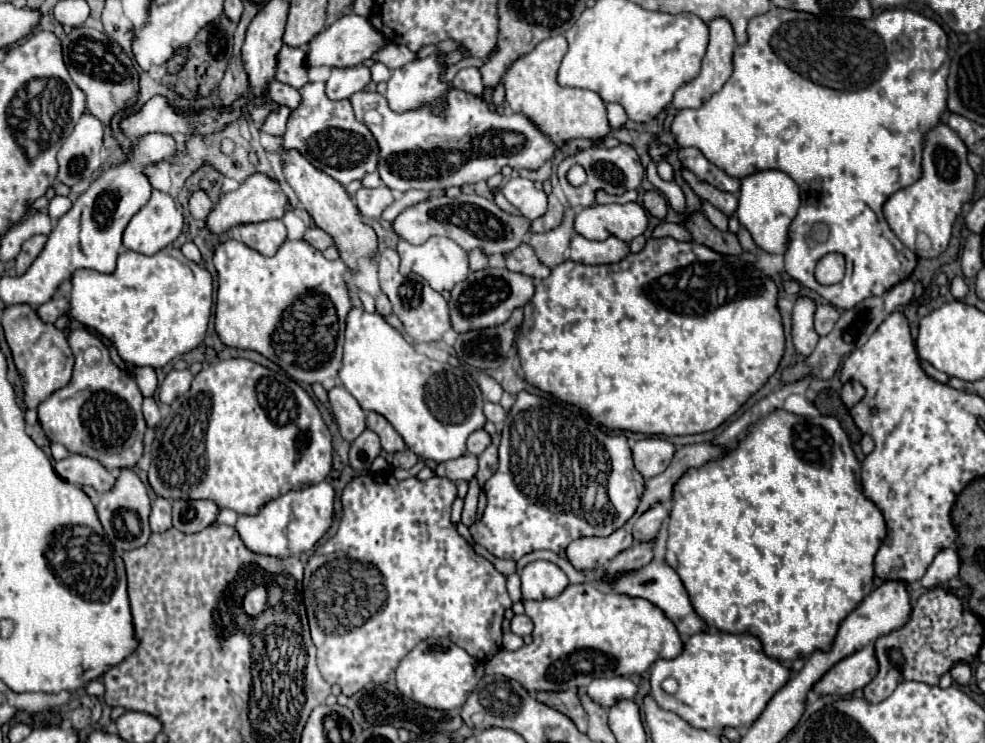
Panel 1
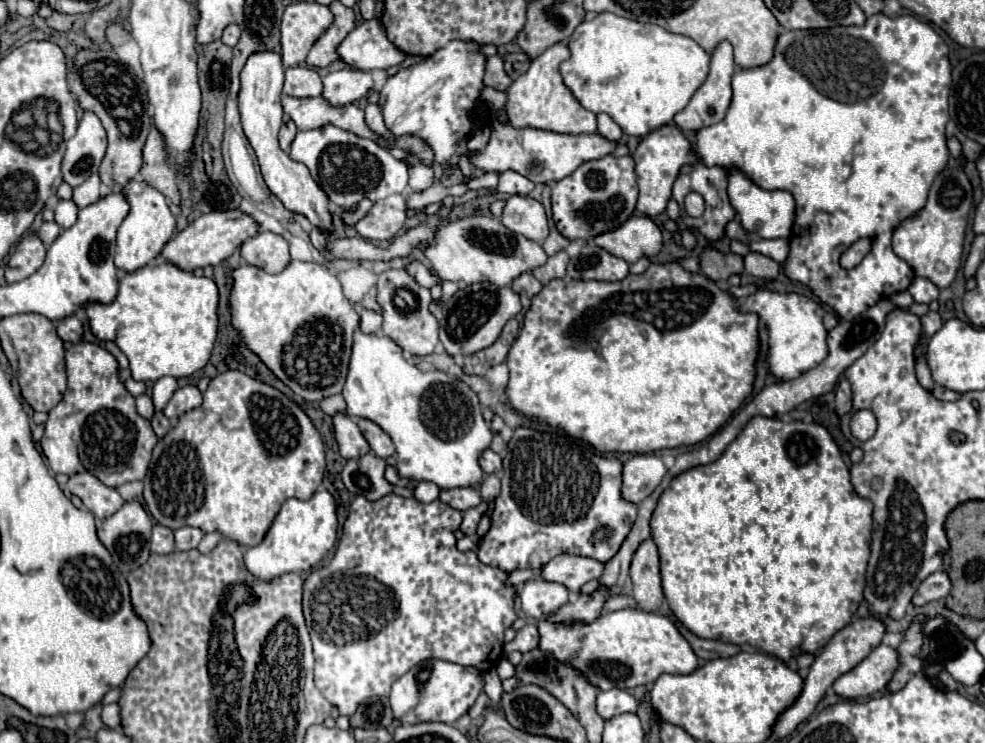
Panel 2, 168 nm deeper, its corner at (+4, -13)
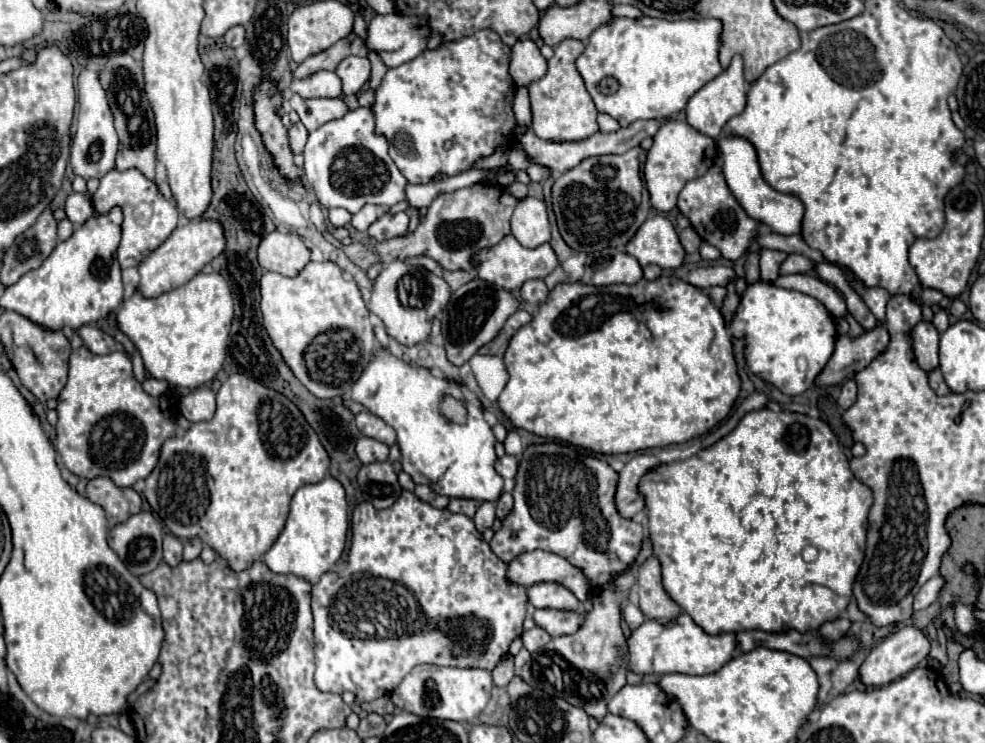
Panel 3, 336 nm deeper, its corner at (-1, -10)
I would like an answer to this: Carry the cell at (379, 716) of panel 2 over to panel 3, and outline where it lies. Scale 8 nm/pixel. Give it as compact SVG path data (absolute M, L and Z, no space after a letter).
M379 697L369 703L361 703L361 709L367 713L379 713L379 715L393 715L393 703L391 697Z

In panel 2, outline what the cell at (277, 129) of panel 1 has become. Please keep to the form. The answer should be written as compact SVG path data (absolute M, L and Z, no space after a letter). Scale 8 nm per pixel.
M290 120L290 122L286 122L286 124L282 124L282 128L280 128L280 134L278 134L278 138L280 138L280 148L284 150L284 152L288 152L290 150L290 144L292 144L292 140L294 140L294 134L296 134L296 124Z

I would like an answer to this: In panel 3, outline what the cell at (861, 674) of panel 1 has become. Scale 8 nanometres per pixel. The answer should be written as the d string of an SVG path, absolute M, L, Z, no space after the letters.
M907 625L907 627L901 627L899 631L891 633L889 637L885 637L877 647L873 647L873 651L867 655L865 663L861 665L859 673L861 673L861 681L865 685L875 685L875 687L881 687L881 685L887 685L899 677L903 677L905 673L909 673L911 669L915 669L927 655L929 655L929 647L931 647L931 641L927 639L927 635L915 627L915 625Z

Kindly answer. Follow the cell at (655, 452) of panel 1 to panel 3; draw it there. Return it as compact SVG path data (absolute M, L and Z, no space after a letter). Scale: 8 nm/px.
M635 455L619 473L619 483L615 491L615 507L619 509L619 515L625 519L633 519L639 511L645 509L645 501L641 493L637 491L639 479L653 467L657 467L659 461L653 455Z

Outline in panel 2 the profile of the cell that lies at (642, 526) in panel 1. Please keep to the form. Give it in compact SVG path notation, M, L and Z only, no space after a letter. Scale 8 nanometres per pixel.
M644 540L634 552L630 564L630 578L634 582L634 598L642 610L660 610L664 602L658 570L658 546L654 540Z

